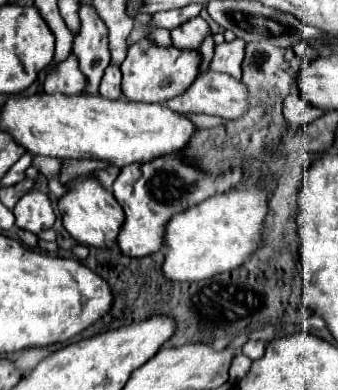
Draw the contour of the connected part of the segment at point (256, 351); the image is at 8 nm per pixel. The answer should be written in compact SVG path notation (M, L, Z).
M247 341L245 345L243 345L243 353L249 357L249 359L259 359L259 357L263 357L263 353L265 353L265 343L263 341Z

